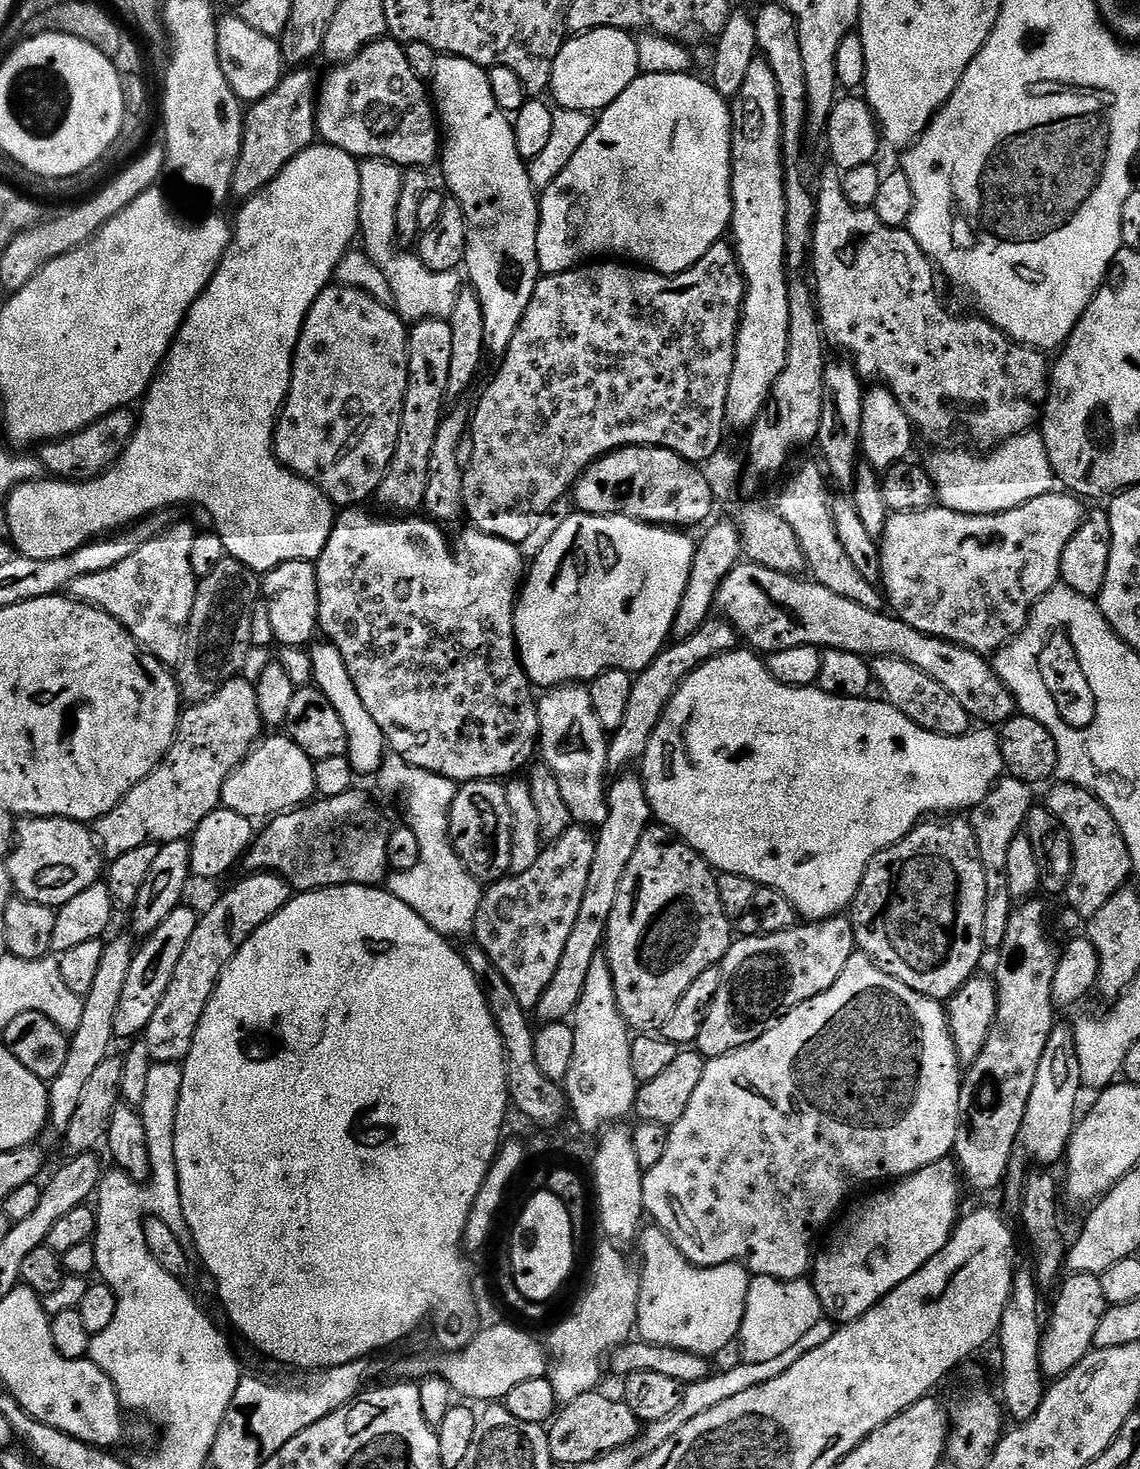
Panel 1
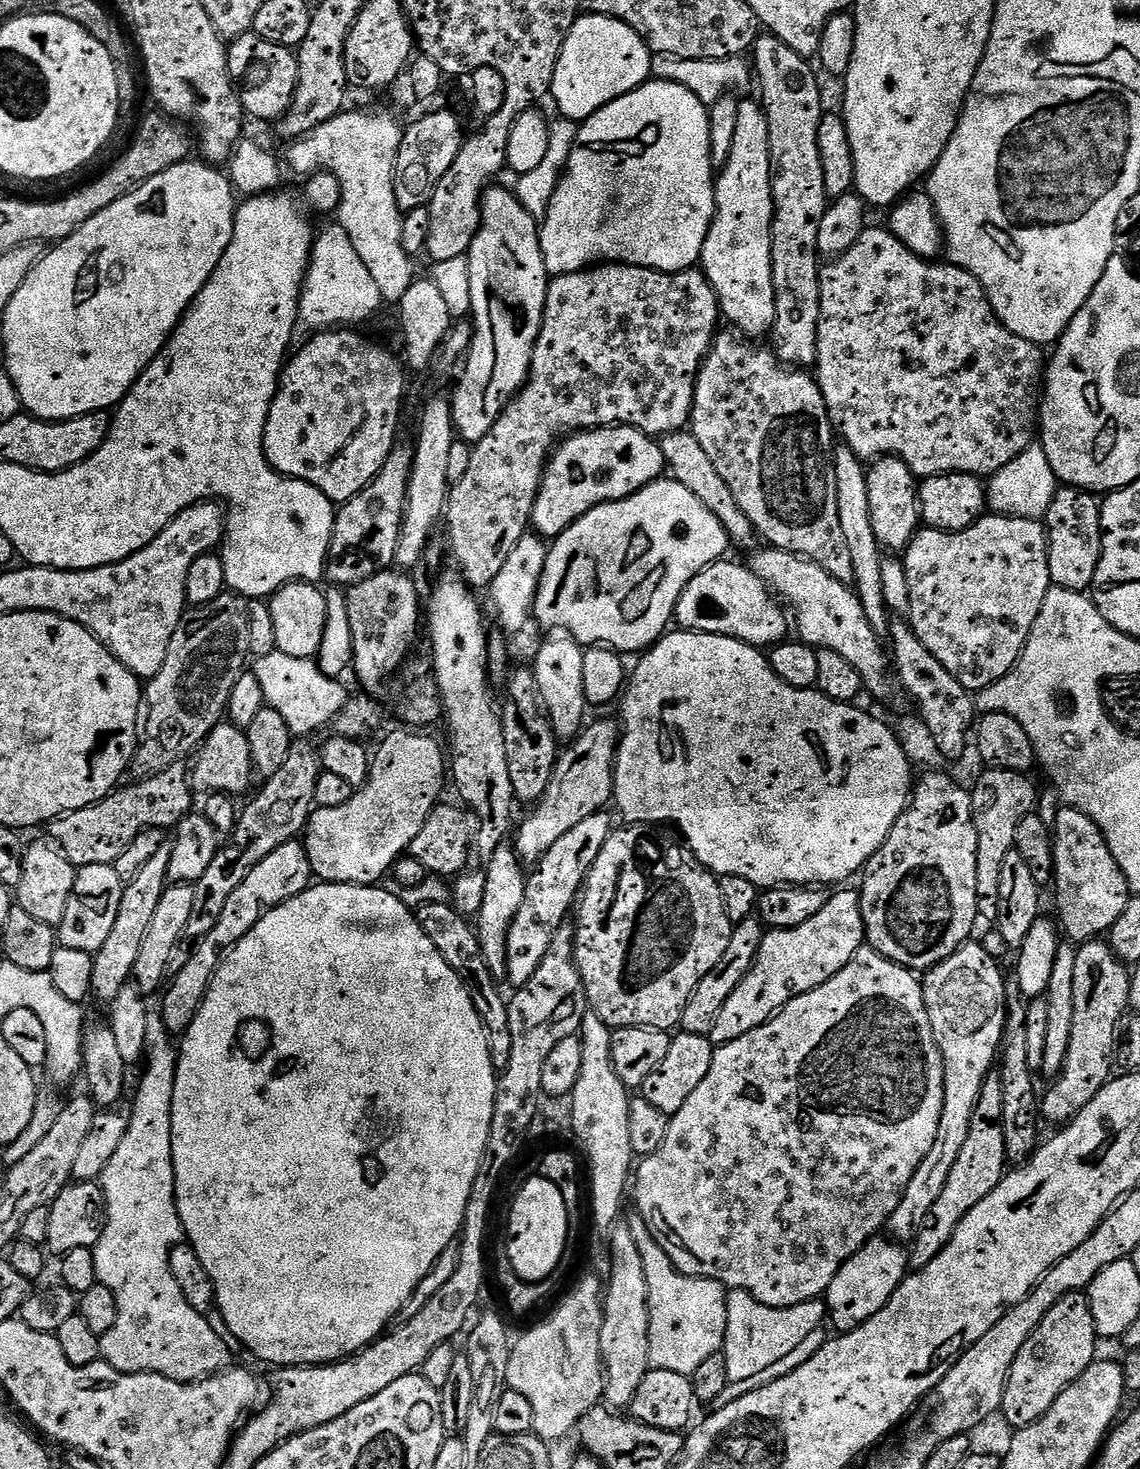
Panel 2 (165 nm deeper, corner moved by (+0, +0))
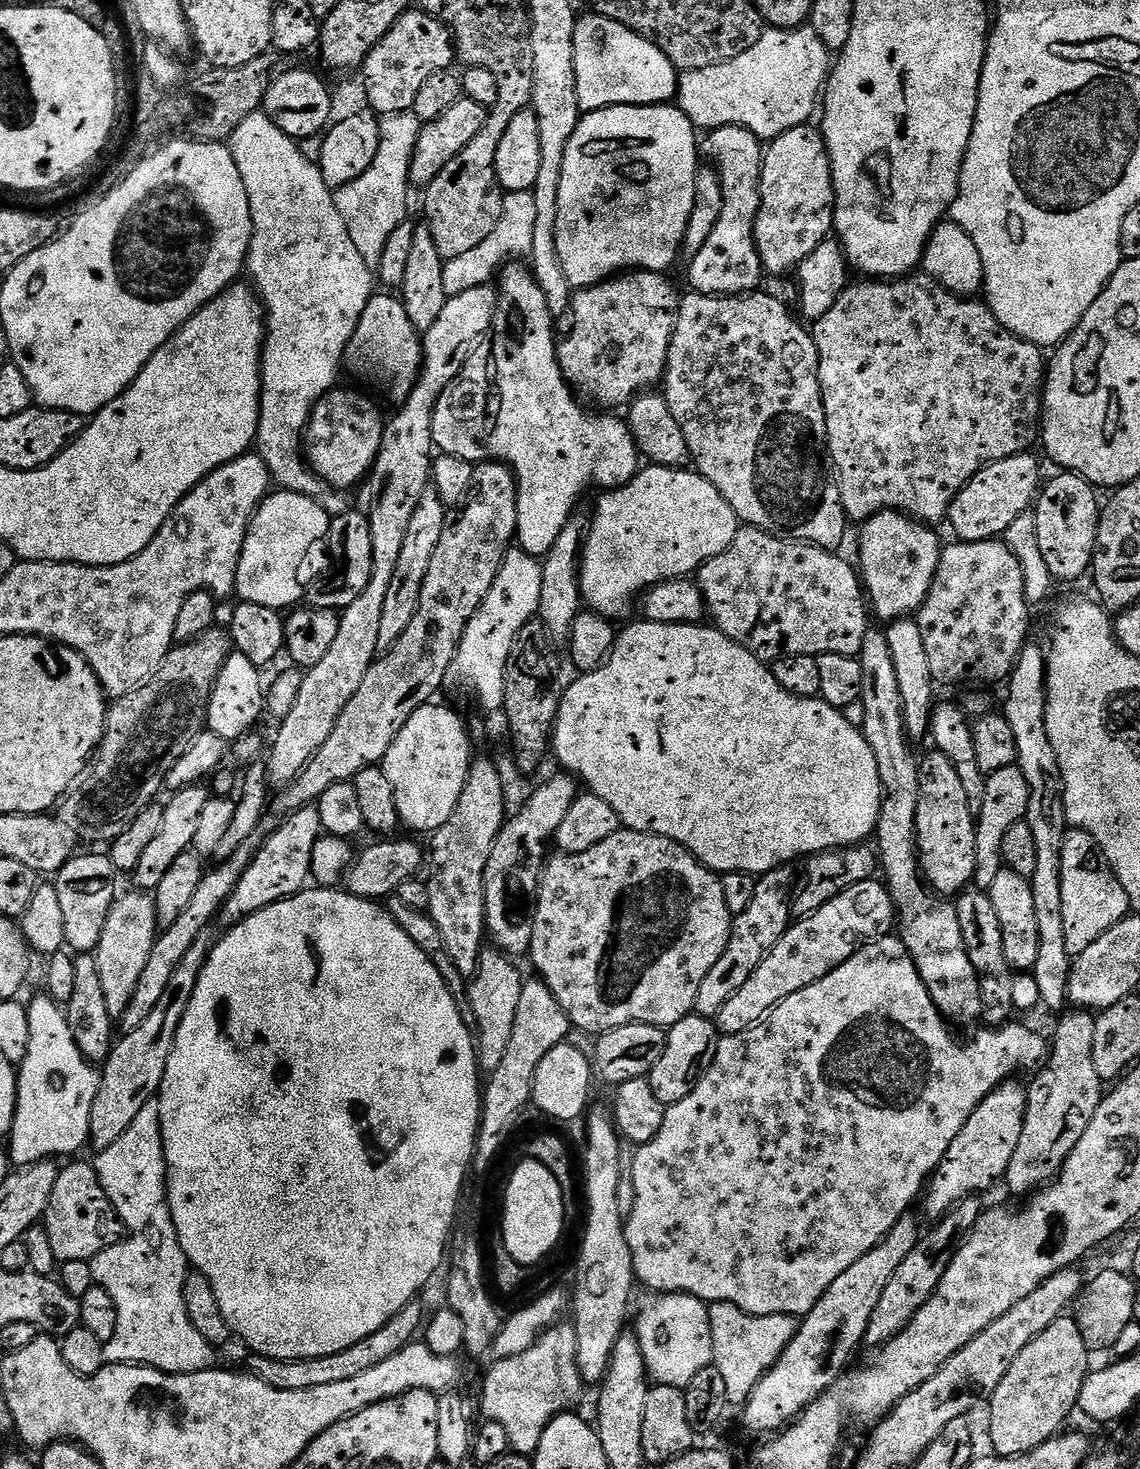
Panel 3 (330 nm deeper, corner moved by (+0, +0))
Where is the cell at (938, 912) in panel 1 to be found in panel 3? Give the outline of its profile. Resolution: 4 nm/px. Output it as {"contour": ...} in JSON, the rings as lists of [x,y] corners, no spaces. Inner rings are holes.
{"contour":[[[932,750],[920,765],[920,793],[916,815],[916,850],[920,854],[921,873],[938,894],[960,894],[973,883],[976,875],[974,838],[976,821],[967,805],[965,788],[958,778],[955,763],[946,754]]]}

